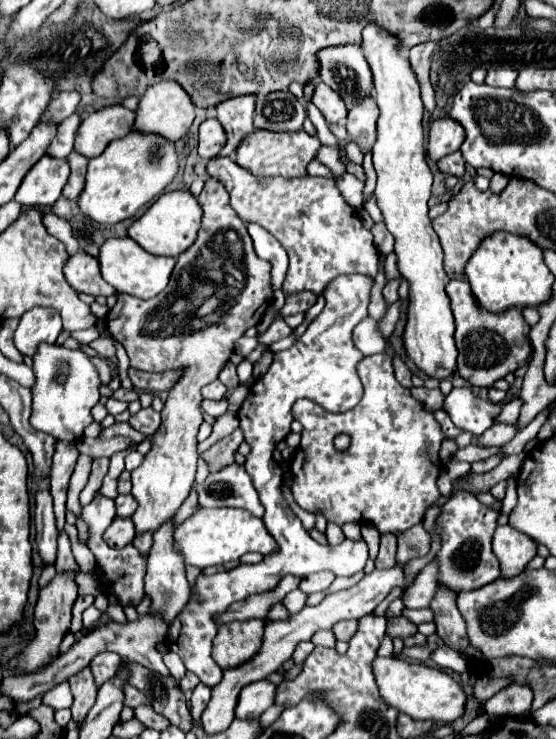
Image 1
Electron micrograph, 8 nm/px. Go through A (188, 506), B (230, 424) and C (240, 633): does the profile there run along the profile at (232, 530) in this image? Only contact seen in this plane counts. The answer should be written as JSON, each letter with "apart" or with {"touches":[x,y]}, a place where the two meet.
{"A":{"touches":[186,519]},"B":"apart","C":"apart"}

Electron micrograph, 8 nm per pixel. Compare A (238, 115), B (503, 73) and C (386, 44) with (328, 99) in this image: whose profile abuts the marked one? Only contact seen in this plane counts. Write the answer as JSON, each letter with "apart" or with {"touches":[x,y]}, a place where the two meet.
{"A":"apart","B":"apart","C":"apart"}

